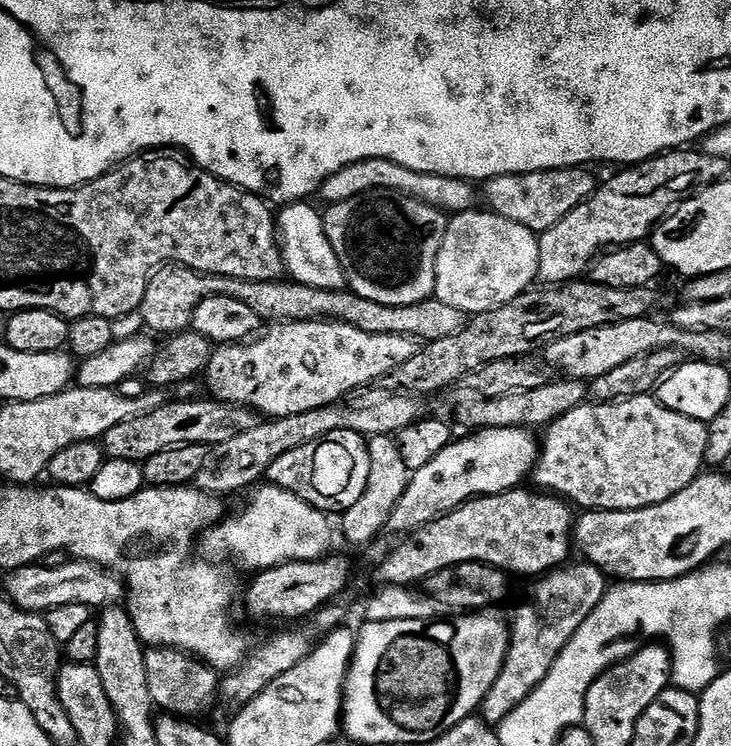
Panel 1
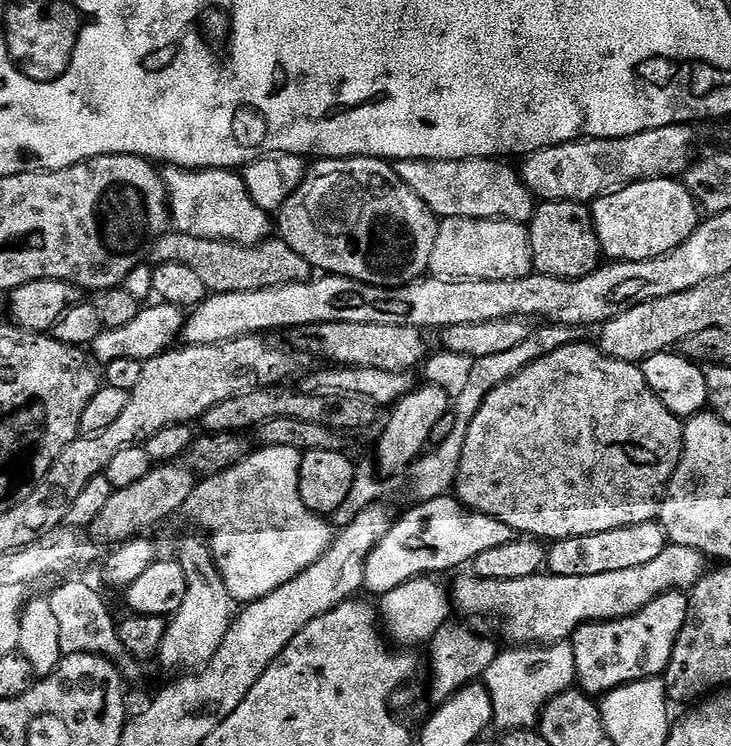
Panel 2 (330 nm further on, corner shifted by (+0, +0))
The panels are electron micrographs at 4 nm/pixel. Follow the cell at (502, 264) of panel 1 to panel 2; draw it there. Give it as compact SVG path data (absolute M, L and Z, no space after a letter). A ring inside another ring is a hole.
M440 220L428 272L441 280L513 280L533 271L528 230L509 220Z

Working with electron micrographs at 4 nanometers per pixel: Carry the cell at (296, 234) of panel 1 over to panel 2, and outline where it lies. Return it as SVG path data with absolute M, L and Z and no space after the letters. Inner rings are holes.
M165 167L162 172L164 189L168 191L168 211L170 224L175 231L185 232L194 238L210 238L225 240L231 244L261 244L274 232L273 217L262 206L258 206L250 198L246 190L244 177L239 171L227 168L173 168Z

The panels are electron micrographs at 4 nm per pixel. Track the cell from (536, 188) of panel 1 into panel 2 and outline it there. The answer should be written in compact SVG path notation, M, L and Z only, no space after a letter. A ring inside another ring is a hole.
M500 158L491 160L397 160L398 178L426 202L438 218L509 220L527 225L538 204L517 169Z

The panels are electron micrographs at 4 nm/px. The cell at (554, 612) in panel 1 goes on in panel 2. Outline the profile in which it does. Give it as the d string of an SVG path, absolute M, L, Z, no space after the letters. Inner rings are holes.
M656 520L642 522L638 526L622 526L618 530L605 530L602 534L590 534L578 538L555 541L547 549L547 571L562 578L590 578L594 574L615 574L617 570L631 570L646 566L668 547L668 536Z

